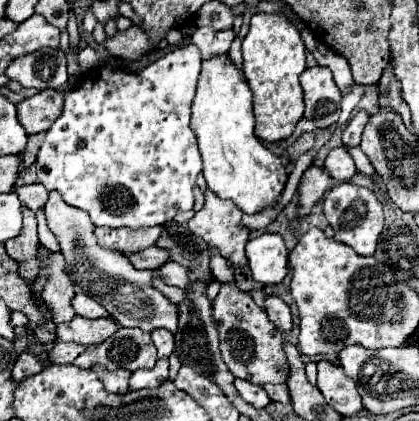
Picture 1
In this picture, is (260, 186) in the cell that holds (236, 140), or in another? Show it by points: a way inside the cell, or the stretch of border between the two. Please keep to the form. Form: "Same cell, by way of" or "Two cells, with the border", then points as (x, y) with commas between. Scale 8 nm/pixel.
Same cell, by way of (258, 175)

